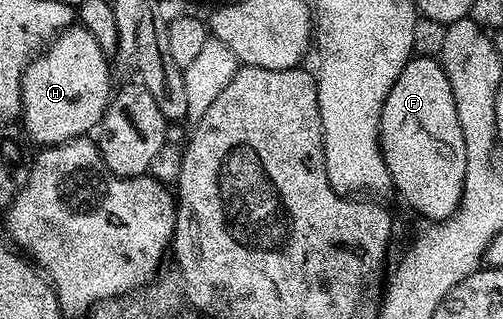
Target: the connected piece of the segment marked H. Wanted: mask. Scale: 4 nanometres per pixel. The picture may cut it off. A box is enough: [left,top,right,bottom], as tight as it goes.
[21,27,110,147]

